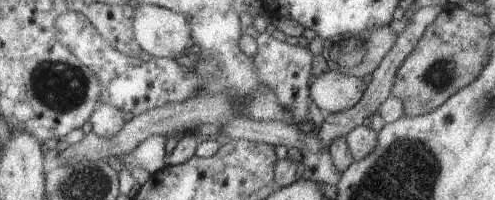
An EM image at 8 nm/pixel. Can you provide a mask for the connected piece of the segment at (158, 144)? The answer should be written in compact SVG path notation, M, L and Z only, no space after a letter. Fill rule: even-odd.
M151 135L136 146L130 153L118 156L123 159L124 169L130 172L132 167L139 167L153 175L164 167L166 139L159 135Z

